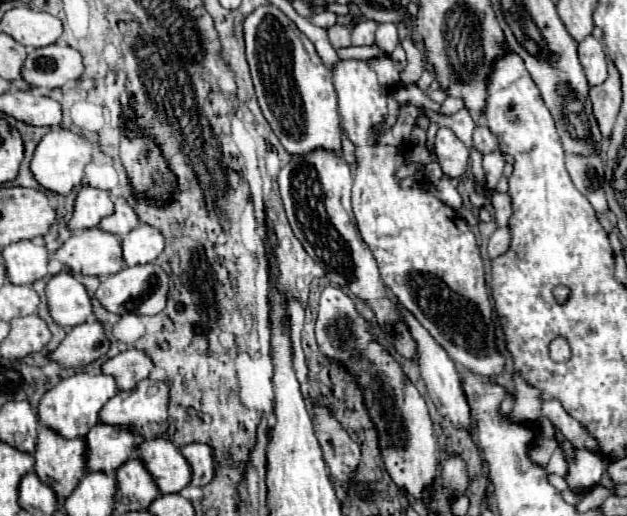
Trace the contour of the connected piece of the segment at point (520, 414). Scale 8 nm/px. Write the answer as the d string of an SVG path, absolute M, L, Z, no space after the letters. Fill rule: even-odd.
M518 374L512 376L514 388L516 388L516 404L510 412L512 422L518 424L534 424L540 418L540 406L542 406L542 398L540 392L532 386L528 386Z

